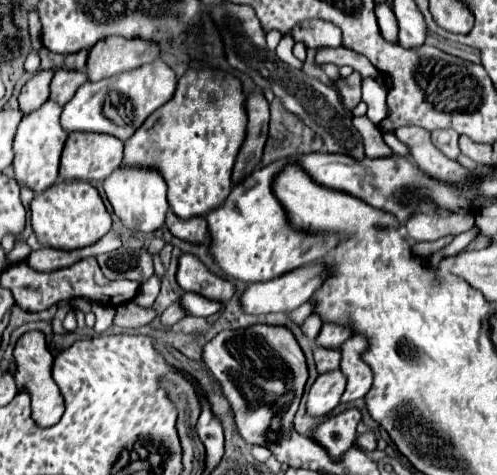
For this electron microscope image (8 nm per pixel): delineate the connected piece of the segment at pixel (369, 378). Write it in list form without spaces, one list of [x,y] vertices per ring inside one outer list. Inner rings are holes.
[[[351,336],[341,346],[341,372],[347,378],[347,390],[341,396],[343,404],[355,402],[359,398],[365,398],[373,384],[373,372],[371,368],[361,360],[361,352],[365,350],[367,342],[363,336]]]

